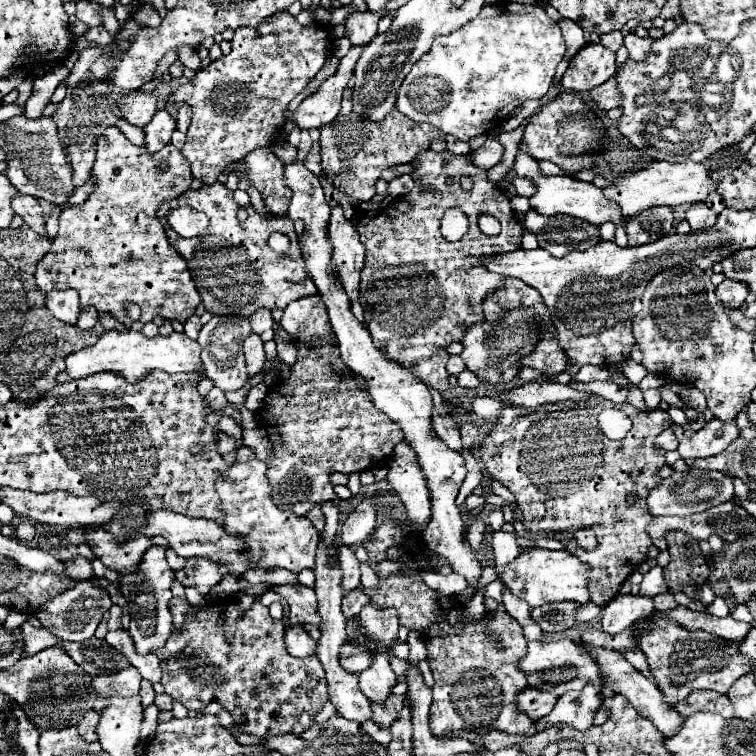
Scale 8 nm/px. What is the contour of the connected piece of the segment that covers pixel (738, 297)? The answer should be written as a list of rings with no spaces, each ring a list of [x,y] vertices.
[[[725,279],[723,283],[719,283],[715,287],[715,293],[719,297],[719,301],[727,307],[739,307],[747,295],[749,295],[749,289],[745,287],[745,283],[737,283],[733,279]]]

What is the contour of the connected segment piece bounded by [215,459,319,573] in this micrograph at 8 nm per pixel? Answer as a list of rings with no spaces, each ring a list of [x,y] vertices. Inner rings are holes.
[[[253,459],[247,463],[237,463],[225,471],[221,481],[217,481],[217,493],[221,497],[221,507],[225,509],[225,529],[231,535],[241,535],[245,539],[245,557],[251,567],[289,569],[301,573],[315,565],[315,549],[319,541],[319,531],[307,517],[299,517],[293,511],[283,511],[273,503],[271,485],[265,475],[267,463]]]

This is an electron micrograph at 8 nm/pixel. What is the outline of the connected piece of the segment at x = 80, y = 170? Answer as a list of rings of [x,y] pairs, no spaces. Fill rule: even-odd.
[[[97,27],[95,33],[85,33],[83,37],[89,43],[95,43],[95,47],[87,47],[81,51],[77,63],[73,65],[73,69],[67,77],[67,95],[61,101],[61,109],[55,113],[59,137],[67,149],[67,157],[69,157],[69,163],[73,167],[75,187],[83,185],[89,179],[89,171],[91,171],[91,165],[95,161],[95,143],[101,137],[105,127],[117,125],[131,143],[137,146],[145,144],[143,129],[129,124],[124,118],[115,115],[115,111],[111,111],[111,83],[105,79],[93,79],[93,75],[89,75],[89,65],[93,65],[103,55],[103,49],[109,47],[111,35],[103,27]]]

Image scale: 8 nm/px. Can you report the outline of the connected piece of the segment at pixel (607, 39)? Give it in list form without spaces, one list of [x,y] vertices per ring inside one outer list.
[[[611,31],[607,35],[601,35],[601,43],[609,51],[619,51],[619,47],[623,47],[623,35],[621,35],[621,31]]]

